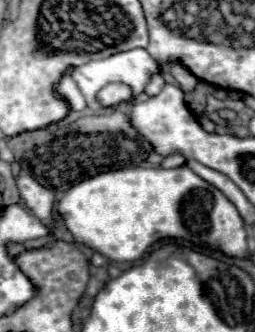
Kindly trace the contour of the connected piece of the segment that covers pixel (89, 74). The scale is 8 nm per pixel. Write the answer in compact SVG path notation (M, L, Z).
M132 49L132 51L124 51L124 53L116 53L116 55L110 55L106 59L100 59L100 61L90 61L86 65L80 65L80 67L74 67L72 69L72 79L78 83L88 107L92 111L100 111L100 103L96 101L96 93L106 87L108 83L114 83L114 81L120 81L120 83L126 83L132 87L134 95L140 95L148 83L148 79L152 75L156 75L160 71L160 65L148 55L148 51L144 49Z

